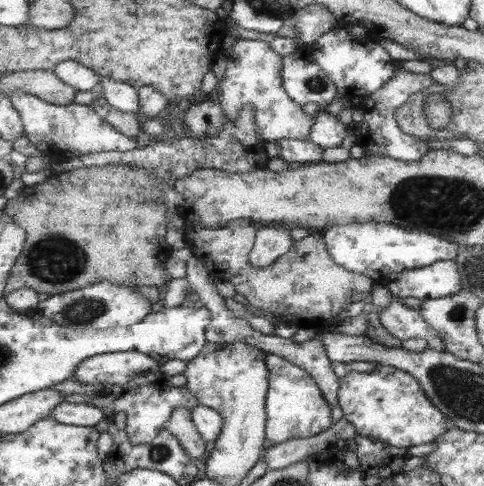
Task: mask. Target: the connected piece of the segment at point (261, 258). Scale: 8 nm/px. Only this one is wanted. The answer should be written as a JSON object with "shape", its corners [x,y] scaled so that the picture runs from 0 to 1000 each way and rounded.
{"shape":[[[560,461],[531,477],[531,494],[519,512],[512,535],[523,549],[548,551],[574,539],[574,533],[607,508],[599,469],[581,469],[581,461]]]}

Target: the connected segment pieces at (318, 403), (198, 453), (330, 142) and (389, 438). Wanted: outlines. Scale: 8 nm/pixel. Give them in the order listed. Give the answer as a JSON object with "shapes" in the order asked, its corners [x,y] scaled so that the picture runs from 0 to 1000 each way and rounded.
{"shapes":[[[[554,726],[548,743],[558,757],[558,805],[550,825],[550,897],[564,916],[610,901],[653,897],[694,872],[684,848],[686,835],[634,759],[574,728]]],[[[368,842],[357,858],[345,868],[345,883],[357,889],[360,897],[376,909],[376,918],[417,953],[436,930],[436,916],[417,901],[407,874],[399,870],[397,848],[388,842]]],[[[665,222],[651,243],[640,288],[671,305],[696,305],[709,300],[709,288],[717,284],[717,259],[700,247],[700,237]]],[[[779,749],[767,765],[731,765],[702,784],[700,833],[740,893],[845,922],[899,912],[928,885],[926,858],[899,837],[862,776],[824,757]]]]}

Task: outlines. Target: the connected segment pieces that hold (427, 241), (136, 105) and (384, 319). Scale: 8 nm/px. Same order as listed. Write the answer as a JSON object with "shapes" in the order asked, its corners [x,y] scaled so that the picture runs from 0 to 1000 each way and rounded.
{"shapes":[[[[781,455],[758,461],[688,463],[665,479],[676,512],[696,543],[721,558],[758,566],[762,572],[841,553],[884,549],[909,535],[940,537],[950,506],[948,500],[913,486],[899,486],[888,477],[829,469],[822,461],[783,459]]],[[[211,156],[209,169],[194,183],[213,187],[213,202],[254,230],[287,233],[291,226],[285,181],[264,169],[238,165],[229,156]]],[[[824,611],[783,644],[785,663],[798,679],[826,702],[841,695],[874,695],[884,712],[919,722],[919,704],[870,646],[870,640],[833,626]]]]}

